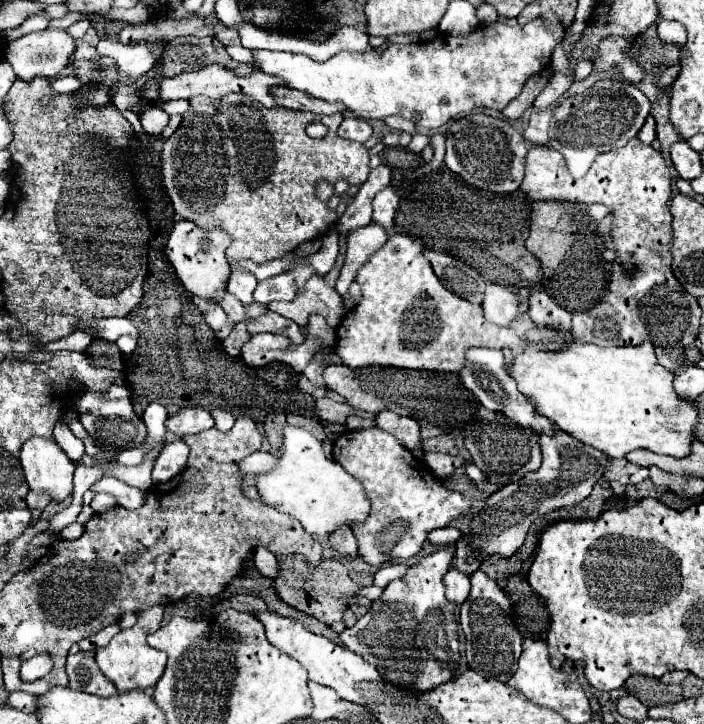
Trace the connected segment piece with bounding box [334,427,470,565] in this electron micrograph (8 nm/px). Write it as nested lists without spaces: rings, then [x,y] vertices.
[[[378,427],[342,433],[334,443],[334,459],[364,485],[372,503],[368,519],[352,529],[358,539],[358,555],[370,565],[414,557],[432,529],[446,527],[452,519],[470,513],[468,497],[442,487],[420,459]]]

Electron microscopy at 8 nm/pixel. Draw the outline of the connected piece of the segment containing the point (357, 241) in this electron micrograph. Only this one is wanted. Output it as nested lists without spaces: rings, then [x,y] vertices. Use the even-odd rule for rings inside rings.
[[[374,221],[366,227],[362,227],[362,229],[352,231],[348,235],[346,258],[344,259],[344,265],[342,265],[342,271],[338,275],[338,281],[336,281],[336,291],[342,295],[348,309],[352,307],[348,287],[354,281],[356,271],[360,269],[360,265],[367,261],[374,251],[378,251],[380,245],[384,245],[386,239],[388,239],[388,233]]]

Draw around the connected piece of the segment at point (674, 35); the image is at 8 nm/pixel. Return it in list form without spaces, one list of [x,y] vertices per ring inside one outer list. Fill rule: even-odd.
[[[658,19],[658,37],[662,43],[676,43],[676,45],[686,43],[684,27],[680,23],[674,23],[674,21]]]

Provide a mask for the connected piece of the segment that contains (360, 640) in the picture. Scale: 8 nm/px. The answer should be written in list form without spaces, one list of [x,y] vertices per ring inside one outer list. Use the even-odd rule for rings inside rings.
[[[436,551],[426,557],[422,557],[418,563],[414,563],[408,573],[402,579],[394,579],[388,583],[380,599],[376,599],[366,615],[362,615],[354,627],[344,629],[340,633],[340,639],[344,647],[356,651],[362,655],[368,663],[372,663],[390,683],[396,683],[410,691],[428,691],[436,685],[442,685],[452,679],[460,649],[458,649],[458,615],[456,607],[450,605],[450,601],[444,595],[444,575],[448,573],[452,561],[450,551]]]

